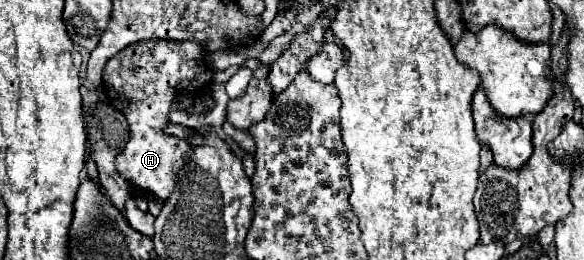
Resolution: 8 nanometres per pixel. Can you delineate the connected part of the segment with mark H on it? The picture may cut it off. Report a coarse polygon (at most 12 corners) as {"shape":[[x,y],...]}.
{"shape":[[143,40],[107,60],[129,120],[117,170],[159,200],[191,152],[163,132],[213,72],[196,41]]}

